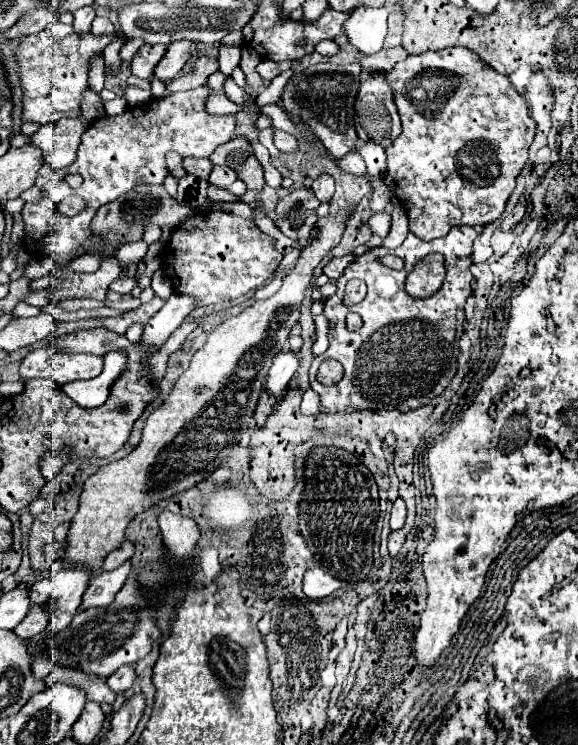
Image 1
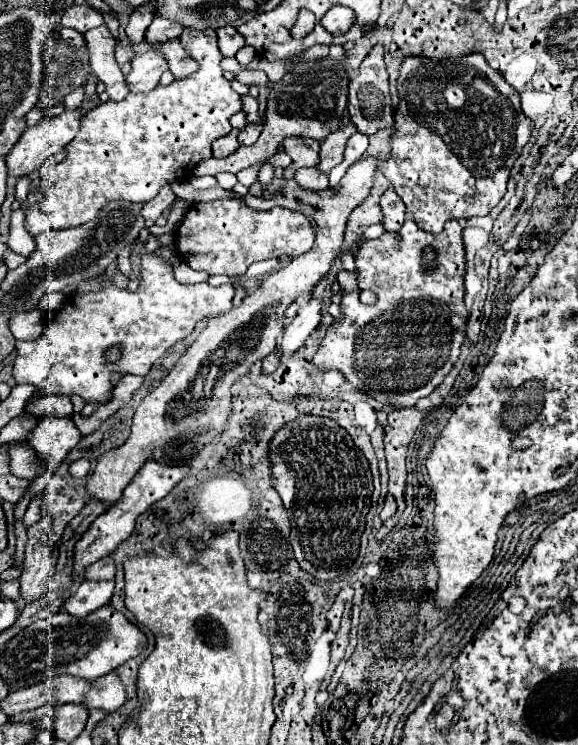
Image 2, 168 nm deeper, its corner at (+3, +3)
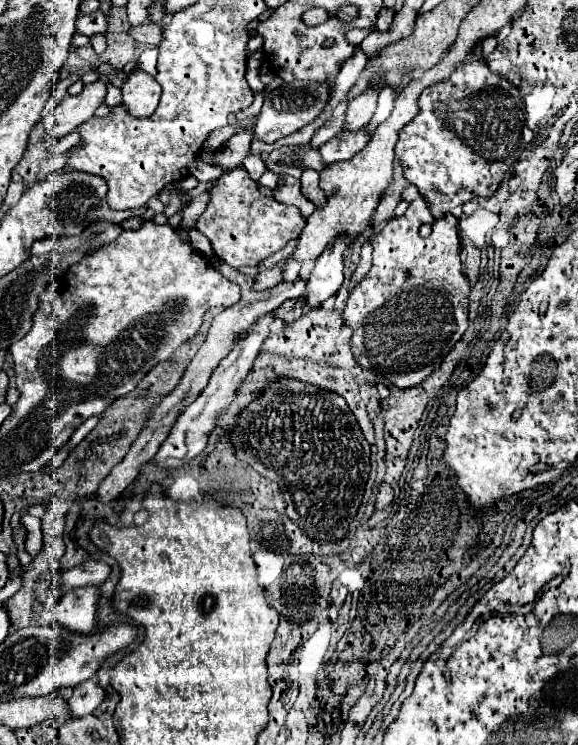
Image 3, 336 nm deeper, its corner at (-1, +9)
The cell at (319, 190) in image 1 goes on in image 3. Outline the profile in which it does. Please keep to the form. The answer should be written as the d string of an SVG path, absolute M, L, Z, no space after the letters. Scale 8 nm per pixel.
M366 89L362 95L358 95L356 99L350 101L348 111L346 111L344 131L358 131L360 127L364 127L370 121L370 117L374 115L374 109L376 109L376 97L378 97L378 93Z

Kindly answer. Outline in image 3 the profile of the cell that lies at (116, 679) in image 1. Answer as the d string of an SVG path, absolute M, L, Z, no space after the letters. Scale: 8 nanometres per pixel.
M88 679L72 689L72 695L68 697L68 707L74 717L84 717L90 715L104 699L106 699L106 689L96 683L98 679Z

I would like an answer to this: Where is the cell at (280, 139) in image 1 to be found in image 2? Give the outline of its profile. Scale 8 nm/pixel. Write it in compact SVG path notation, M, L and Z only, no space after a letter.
M288 137L282 147L292 159L292 165L284 169L284 175L294 179L294 173L298 167L314 167L318 161L318 151L320 151L320 141L308 141L304 137Z

